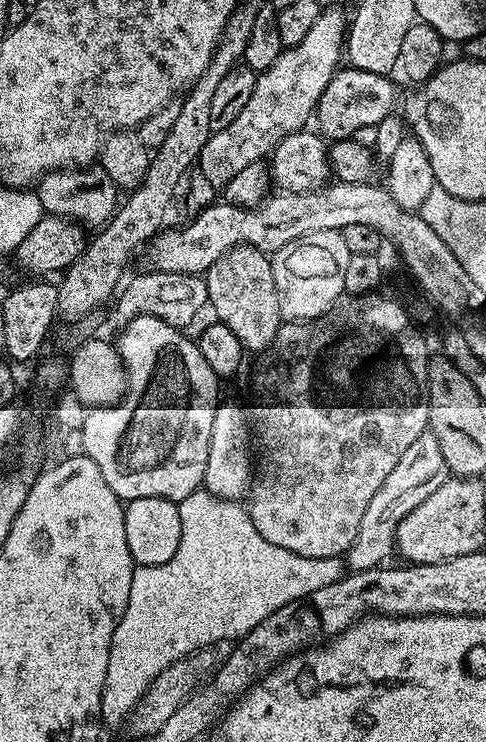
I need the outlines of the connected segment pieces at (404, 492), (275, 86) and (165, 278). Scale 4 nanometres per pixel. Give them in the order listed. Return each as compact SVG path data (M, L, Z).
M430 430L422 433L410 445L410 450L402 454L402 462L394 466L394 470L386 477L386 482L382 482L382 486L375 492L374 498L370 498L370 506L366 506L366 514L362 514L362 526L358 526L358 538L354 538L350 550L346 553L347 567L354 572L381 567L387 561L384 559L396 548L396 531L402 518L406 518L406 514L410 514L410 510L416 509L420 503L426 502L426 498L430 498L430 494L434 494L434 490L438 490L438 486L442 486L442 482L449 479L449 476L446 458L442 458L442 450L438 446L438 438L434 438Z
M325 7L318 22L314 22L300 45L285 48L274 66L257 75L254 94L250 94L250 102L246 102L242 114L238 114L238 118L234 118L230 126L215 129L206 146L202 146L198 170L191 173L186 184L190 213L196 214L207 208L227 186L230 178L234 178L234 174L238 174L246 166L261 163L287 135L303 129L308 124L307 120L313 119L316 104L341 67L349 25L346 12L344 16L340 8Z
M149 270L146 274L140 274L131 278L123 285L119 294L115 297L104 322L108 331L112 334L125 328L134 317L152 316L162 318L168 325L185 329L199 314L200 310L207 307L208 287L201 275L186 273L170 273L168 271Z

